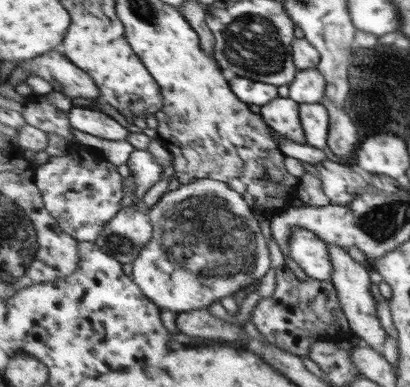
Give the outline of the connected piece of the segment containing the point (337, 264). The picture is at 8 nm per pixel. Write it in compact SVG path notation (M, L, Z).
M329 243L329 247L330 255L334 263L332 281L338 290L341 306L350 322L351 328L367 346L371 346L376 351L382 353L383 344L385 344L385 338L387 338L387 332L385 332L383 326L381 326L381 320L379 320L379 314L377 314L375 296L373 296L373 292L371 292L371 284L373 284L371 278L369 278L371 273L361 262L353 260L353 258L349 256L349 252L347 252L346 248L333 243Z

